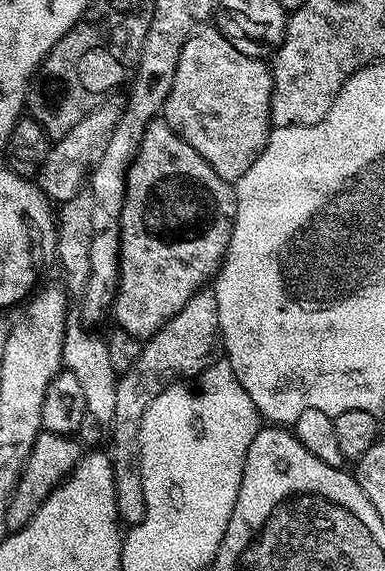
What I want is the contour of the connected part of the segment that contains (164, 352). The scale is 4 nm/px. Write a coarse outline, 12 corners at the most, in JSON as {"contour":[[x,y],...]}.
{"contour":[[213,291],[197,292],[121,373],[114,443],[118,519],[144,518],[138,435],[169,384],[220,352]]}

